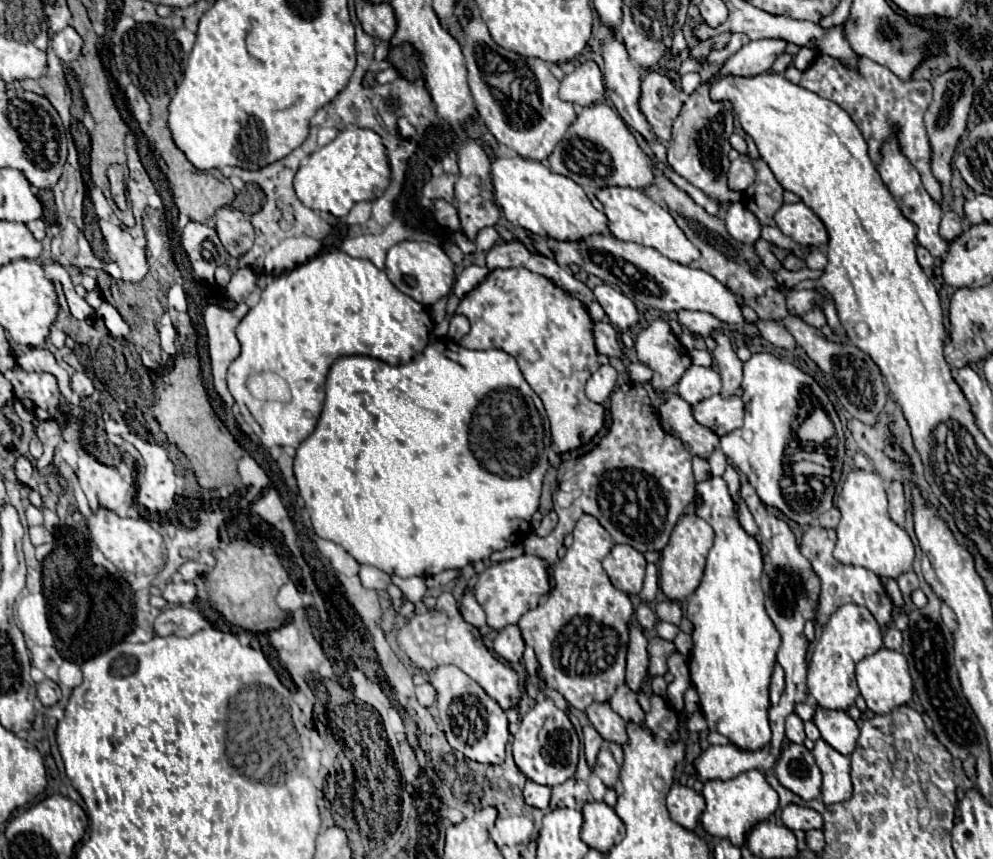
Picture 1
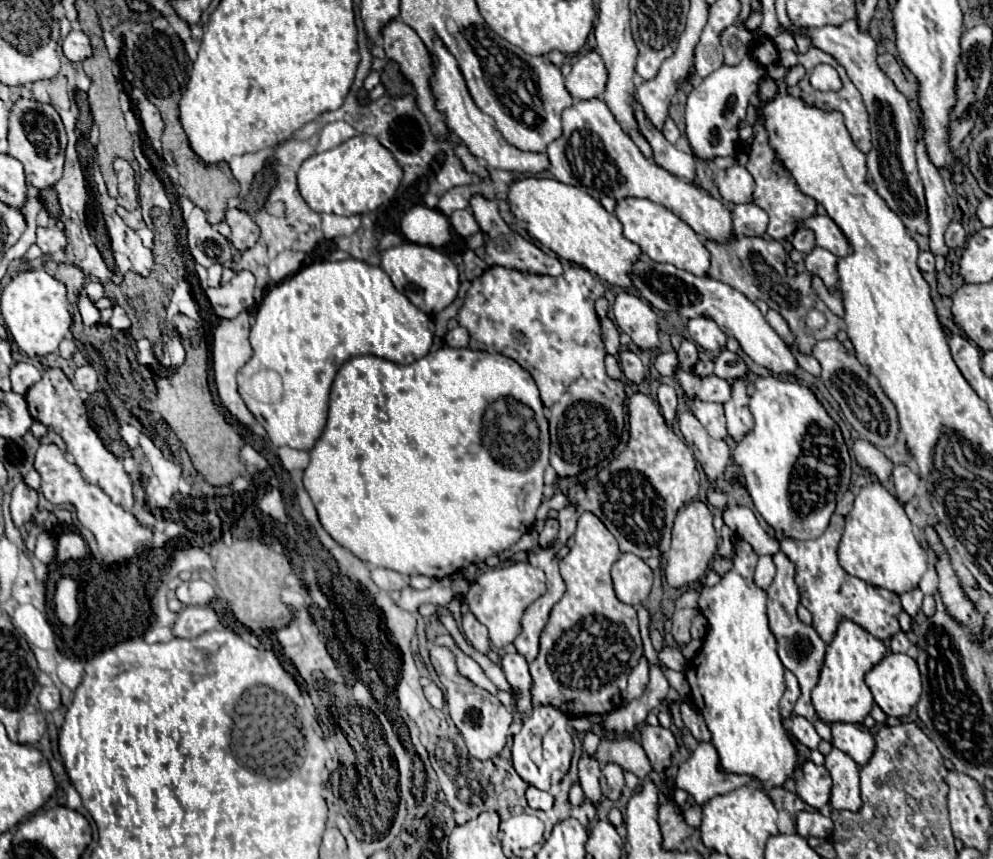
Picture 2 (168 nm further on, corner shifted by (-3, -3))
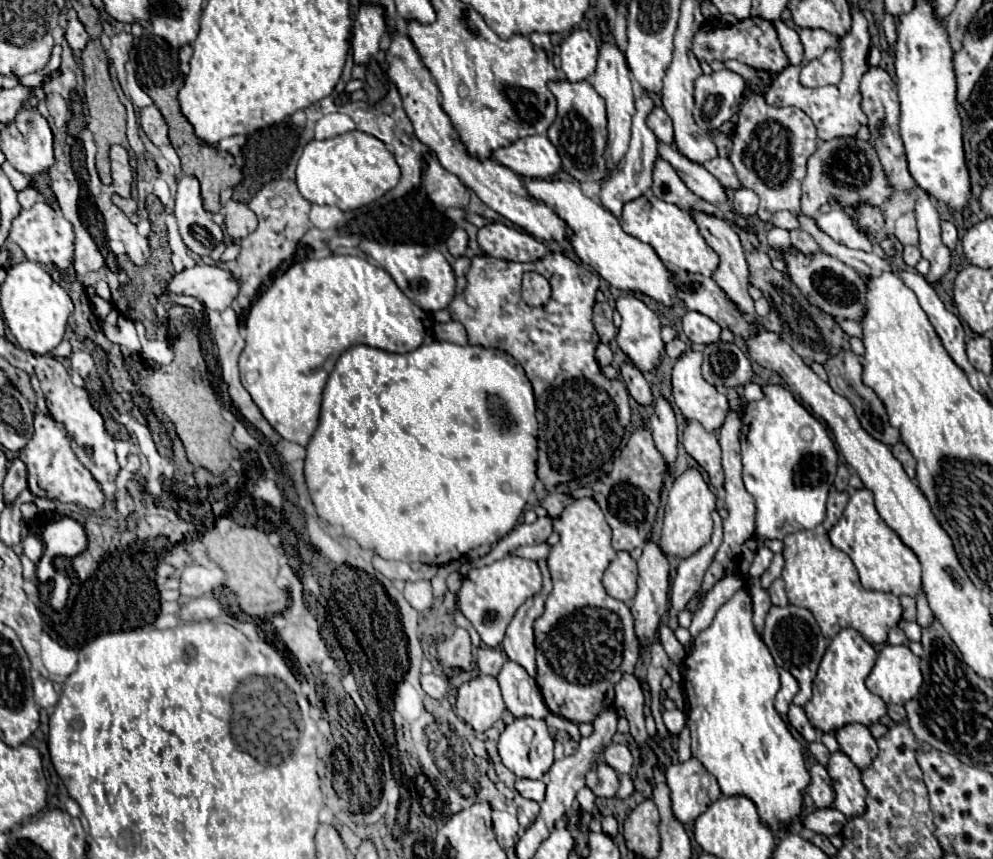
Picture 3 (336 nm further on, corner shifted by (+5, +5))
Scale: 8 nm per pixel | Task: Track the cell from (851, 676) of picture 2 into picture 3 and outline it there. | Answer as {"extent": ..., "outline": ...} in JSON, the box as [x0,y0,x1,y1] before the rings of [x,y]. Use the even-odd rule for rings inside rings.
{"extent":[805,628,885,732],"outline":[[[843,628],[835,638],[831,638],[831,644],[813,680],[813,698],[805,704],[805,712],[817,730],[835,732],[851,722],[869,726],[885,714],[885,702],[865,686],[865,678],[873,668],[875,658],[875,648],[853,628]]]}

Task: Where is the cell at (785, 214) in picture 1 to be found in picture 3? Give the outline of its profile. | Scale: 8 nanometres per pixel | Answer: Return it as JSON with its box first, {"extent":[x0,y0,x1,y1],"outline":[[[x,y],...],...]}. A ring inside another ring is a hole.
{"extent":[815,208,873,252],"outline":[[[833,208],[827,214],[819,214],[815,222],[821,228],[821,232],[825,232],[837,244],[843,244],[847,248],[865,250],[865,252],[871,252],[873,250],[873,240],[867,234],[861,234],[853,226],[851,216],[845,214],[841,208]]]}

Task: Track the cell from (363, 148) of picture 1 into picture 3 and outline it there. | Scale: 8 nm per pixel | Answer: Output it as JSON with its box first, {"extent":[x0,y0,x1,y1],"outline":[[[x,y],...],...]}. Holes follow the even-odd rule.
{"extent":[297,130,399,212],"outline":[[[353,130],[329,140],[311,140],[297,164],[297,186],[305,200],[313,204],[337,206],[343,212],[357,210],[387,190],[397,186],[399,166],[387,146],[365,132]]]}

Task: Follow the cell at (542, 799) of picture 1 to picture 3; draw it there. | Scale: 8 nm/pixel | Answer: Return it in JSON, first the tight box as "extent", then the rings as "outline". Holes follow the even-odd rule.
{"extent":[515,778,545,802],"outline":[[[519,778],[519,780],[515,782],[515,788],[517,788],[517,792],[519,792],[523,798],[529,798],[529,800],[543,802],[543,798],[545,798],[545,784],[543,784],[541,780]]]}

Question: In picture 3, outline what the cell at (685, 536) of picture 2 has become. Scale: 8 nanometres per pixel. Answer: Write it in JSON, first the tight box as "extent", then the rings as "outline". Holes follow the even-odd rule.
{"extent":[659,470,715,560],"outline":[[[687,470],[685,474],[681,474],[673,482],[671,492],[667,494],[665,518],[663,518],[663,530],[661,530],[661,542],[659,542],[661,550],[667,556],[673,556],[679,560],[699,552],[711,540],[711,532],[713,532],[711,512],[713,510],[715,510],[715,494],[709,490],[701,474],[697,470]]]}

